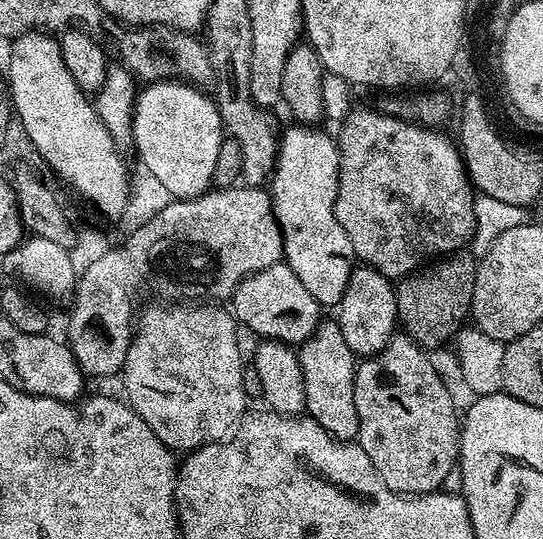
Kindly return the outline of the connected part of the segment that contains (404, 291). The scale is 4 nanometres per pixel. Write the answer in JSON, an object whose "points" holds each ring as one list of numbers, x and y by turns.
{"points":[[468,250,449,253,447,256,409,273,395,287,397,319,403,326,405,333,426,350,433,350,432,348,436,348,446,341,449,343,471,315,474,280,477,278,476,266,478,262,475,255,472,256,470,253,471,251]]}

